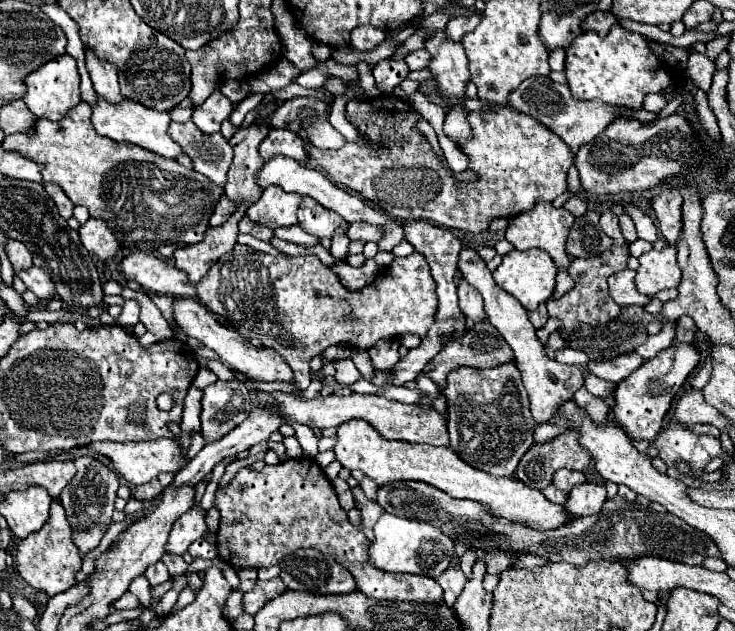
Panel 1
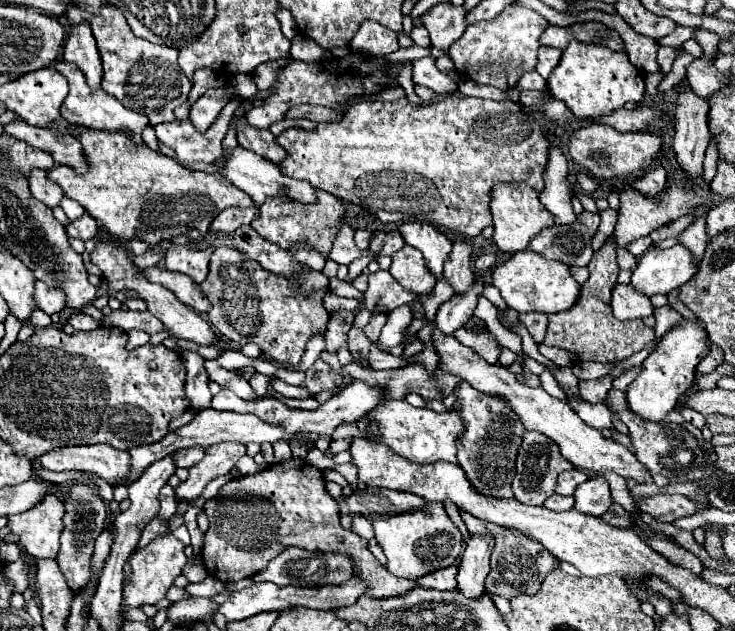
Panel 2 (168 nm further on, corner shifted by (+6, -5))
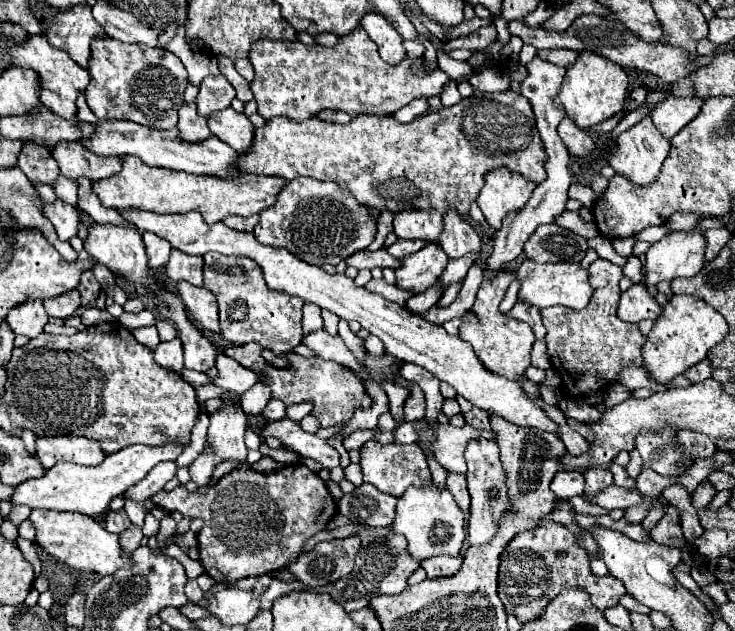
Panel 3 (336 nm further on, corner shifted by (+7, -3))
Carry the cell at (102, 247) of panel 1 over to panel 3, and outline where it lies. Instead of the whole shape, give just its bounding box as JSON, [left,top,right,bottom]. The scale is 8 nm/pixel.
[42,198,80,240]

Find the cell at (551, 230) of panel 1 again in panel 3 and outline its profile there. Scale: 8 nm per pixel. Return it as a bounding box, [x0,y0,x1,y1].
[478,168,536,230]

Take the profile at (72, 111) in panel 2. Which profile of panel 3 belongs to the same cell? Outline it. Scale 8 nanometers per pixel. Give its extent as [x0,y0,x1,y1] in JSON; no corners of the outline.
[8,36,90,118]

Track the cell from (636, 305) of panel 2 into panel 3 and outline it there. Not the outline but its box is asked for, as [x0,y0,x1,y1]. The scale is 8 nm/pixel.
[618,284,662,322]

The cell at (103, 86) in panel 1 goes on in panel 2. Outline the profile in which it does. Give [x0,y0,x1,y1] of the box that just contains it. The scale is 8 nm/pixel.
[63,24,103,90]

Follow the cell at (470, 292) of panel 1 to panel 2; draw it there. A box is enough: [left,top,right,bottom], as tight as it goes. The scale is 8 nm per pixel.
[443,242,475,294]

